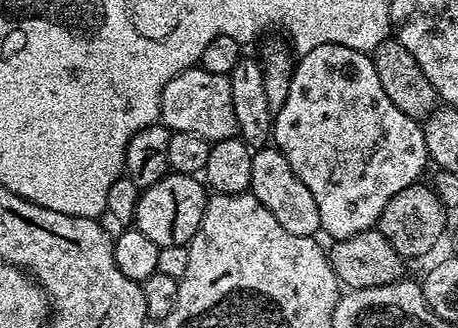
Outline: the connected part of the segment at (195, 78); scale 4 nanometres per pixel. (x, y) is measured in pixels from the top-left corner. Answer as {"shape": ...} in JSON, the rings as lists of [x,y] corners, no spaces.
{"shape":[[[198,66],[187,68],[182,74],[170,78],[162,90],[160,120],[172,132],[198,134],[210,142],[236,136],[234,101],[230,95],[230,82],[222,74],[210,74]]]}

